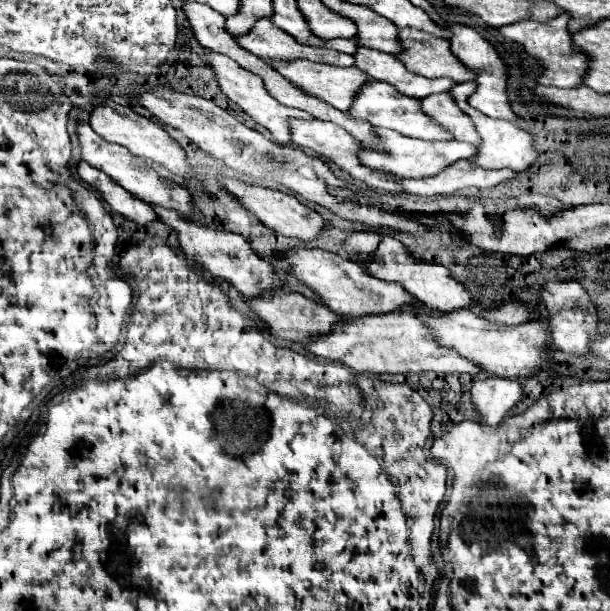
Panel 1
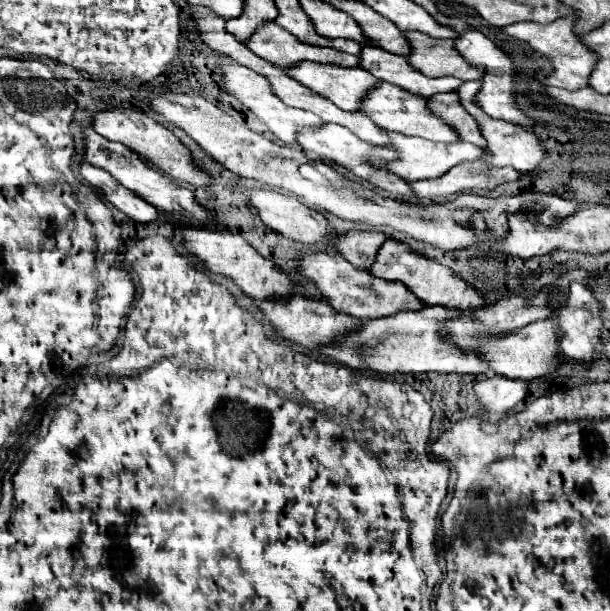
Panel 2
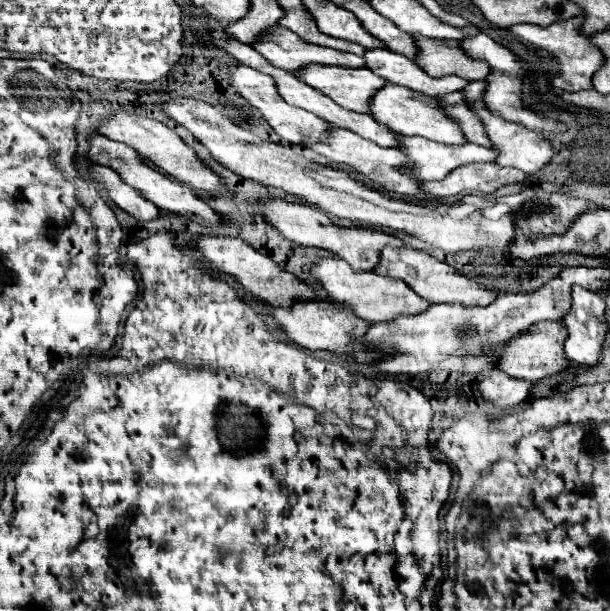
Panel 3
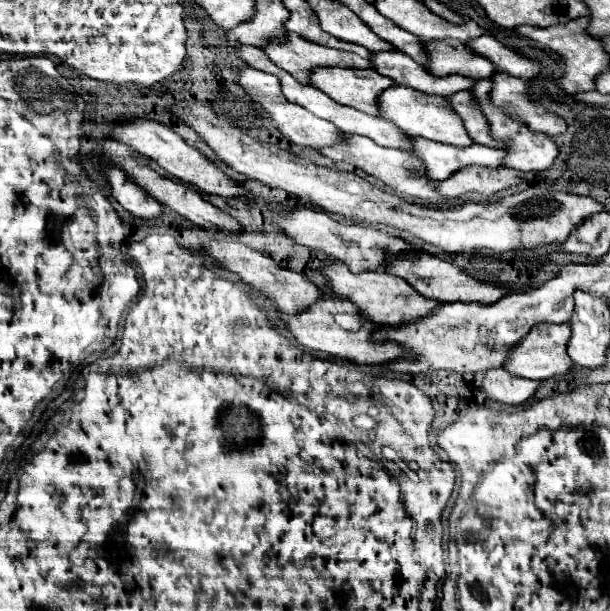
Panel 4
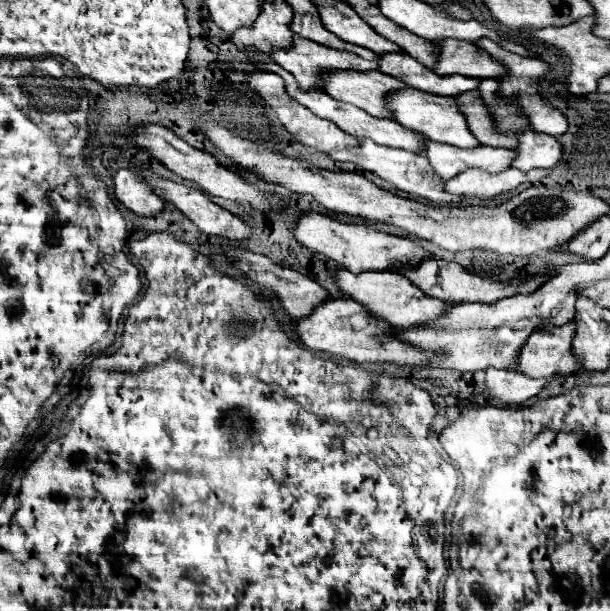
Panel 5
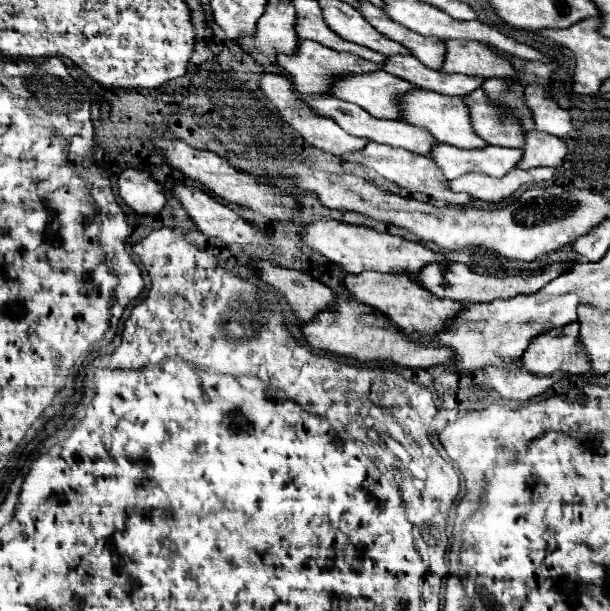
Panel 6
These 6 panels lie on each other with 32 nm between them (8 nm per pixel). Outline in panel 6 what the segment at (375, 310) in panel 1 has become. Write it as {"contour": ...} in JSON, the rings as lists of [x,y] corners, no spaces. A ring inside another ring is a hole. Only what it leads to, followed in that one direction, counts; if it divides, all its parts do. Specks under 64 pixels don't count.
{"contour":[[[362,272],[358,276],[346,276],[344,286],[354,294],[356,300],[384,312],[384,316],[394,322],[404,334],[410,332],[440,332],[444,328],[444,320],[452,320],[460,308],[464,308],[464,302],[456,300],[442,300],[432,296],[420,282],[416,282],[410,276],[390,276],[380,272]]]}

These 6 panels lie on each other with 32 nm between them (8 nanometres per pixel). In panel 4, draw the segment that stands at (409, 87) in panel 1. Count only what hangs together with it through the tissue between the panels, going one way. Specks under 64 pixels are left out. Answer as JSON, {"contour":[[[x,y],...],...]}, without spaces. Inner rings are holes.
{"contour":[[[396,50],[374,52],[372,62],[376,64],[376,72],[380,72],[382,76],[388,76],[398,84],[436,96],[452,96],[452,92],[468,90],[472,88],[472,84],[476,84],[476,80],[468,80],[464,76],[432,76],[422,64]]]}

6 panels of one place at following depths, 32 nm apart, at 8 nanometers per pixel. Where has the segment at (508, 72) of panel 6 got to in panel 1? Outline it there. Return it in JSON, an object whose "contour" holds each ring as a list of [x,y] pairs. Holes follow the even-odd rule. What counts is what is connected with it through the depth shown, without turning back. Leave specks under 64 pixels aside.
{"contour":[[[402,28],[398,32],[404,46],[404,52],[398,54],[398,58],[410,72],[426,78],[452,78],[456,82],[472,80],[472,72],[452,56],[448,40],[414,28]]]}

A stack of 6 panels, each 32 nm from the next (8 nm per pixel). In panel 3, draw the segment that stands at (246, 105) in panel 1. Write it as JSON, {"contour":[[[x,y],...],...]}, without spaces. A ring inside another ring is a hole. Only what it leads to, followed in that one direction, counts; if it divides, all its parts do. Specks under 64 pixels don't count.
{"contour":[[[236,66],[236,68],[230,68],[230,74],[232,74],[232,80],[230,84],[242,94],[242,98],[258,112],[258,116],[262,120],[266,120],[282,140],[290,142],[290,144],[304,144],[306,138],[310,140],[324,140],[328,136],[328,132],[332,130],[332,124],[328,124],[326,120],[320,120],[318,116],[314,116],[312,112],[308,110],[302,110],[302,108],[296,108],[296,106],[290,106],[284,102],[284,98],[280,98],[280,94],[276,92],[276,84],[272,80],[272,76],[268,74],[262,74],[262,72],[256,72],[248,66]]]}

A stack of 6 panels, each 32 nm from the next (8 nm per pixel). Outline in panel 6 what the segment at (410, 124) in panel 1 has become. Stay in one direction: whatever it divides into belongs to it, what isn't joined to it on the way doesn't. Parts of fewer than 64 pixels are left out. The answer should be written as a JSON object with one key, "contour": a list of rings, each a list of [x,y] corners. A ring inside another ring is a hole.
{"contour":[[[414,90],[402,98],[400,106],[404,112],[404,120],[408,124],[428,128],[438,142],[452,144],[452,146],[466,148],[466,150],[488,146],[488,144],[484,144],[484,140],[480,140],[480,136],[476,136],[476,130],[472,128],[472,118],[468,116],[468,108],[464,108],[464,100],[460,96],[444,96],[438,92]]]}

